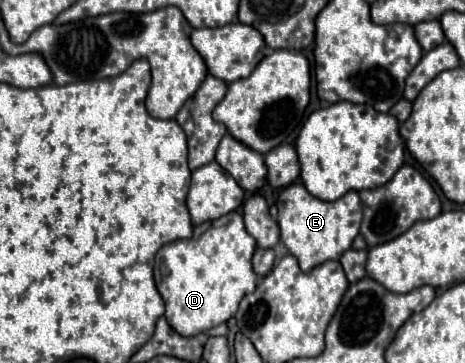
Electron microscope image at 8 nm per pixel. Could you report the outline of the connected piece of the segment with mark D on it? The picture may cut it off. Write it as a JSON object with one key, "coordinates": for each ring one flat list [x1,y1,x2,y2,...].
{"coordinates":[[240,212,194,226,192,238,162,246,156,254,154,280,166,304,168,324,182,336,196,336,228,322,236,314,240,300,258,284,252,270,254,250,256,240,246,232]]}

